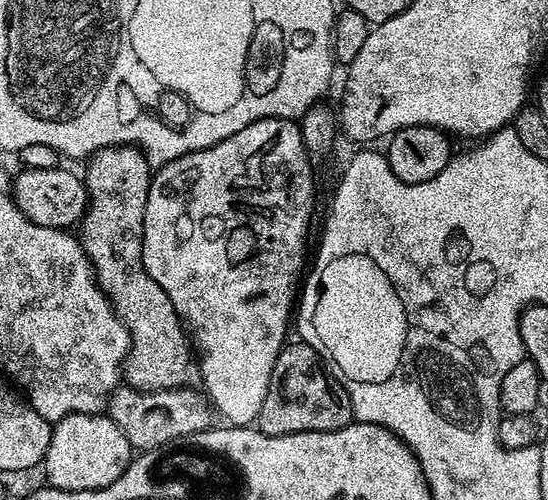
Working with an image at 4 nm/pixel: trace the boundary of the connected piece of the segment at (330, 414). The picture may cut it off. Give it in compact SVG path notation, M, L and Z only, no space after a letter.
M297 340L296 345L292 343L285 344L281 349L278 359L274 363L274 371L270 371L270 387L266 387L266 399L262 399L262 411L258 411L254 422L255 428L260 429L266 435L290 435L291 433L325 433L326 431L338 431L342 427L353 424L352 404L350 403L350 395L345 391L343 385L335 376L328 377L325 362L314 351L314 347L310 347L306 342Z

